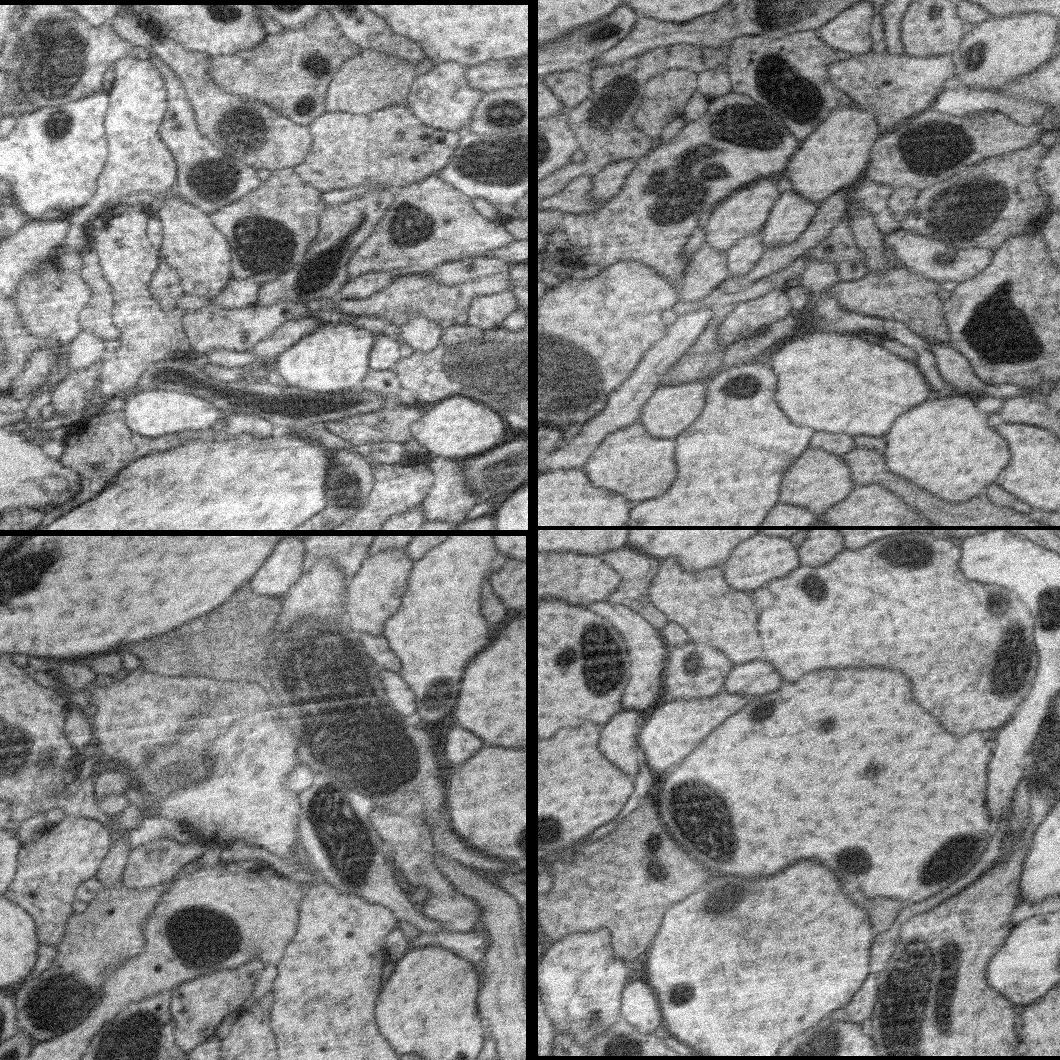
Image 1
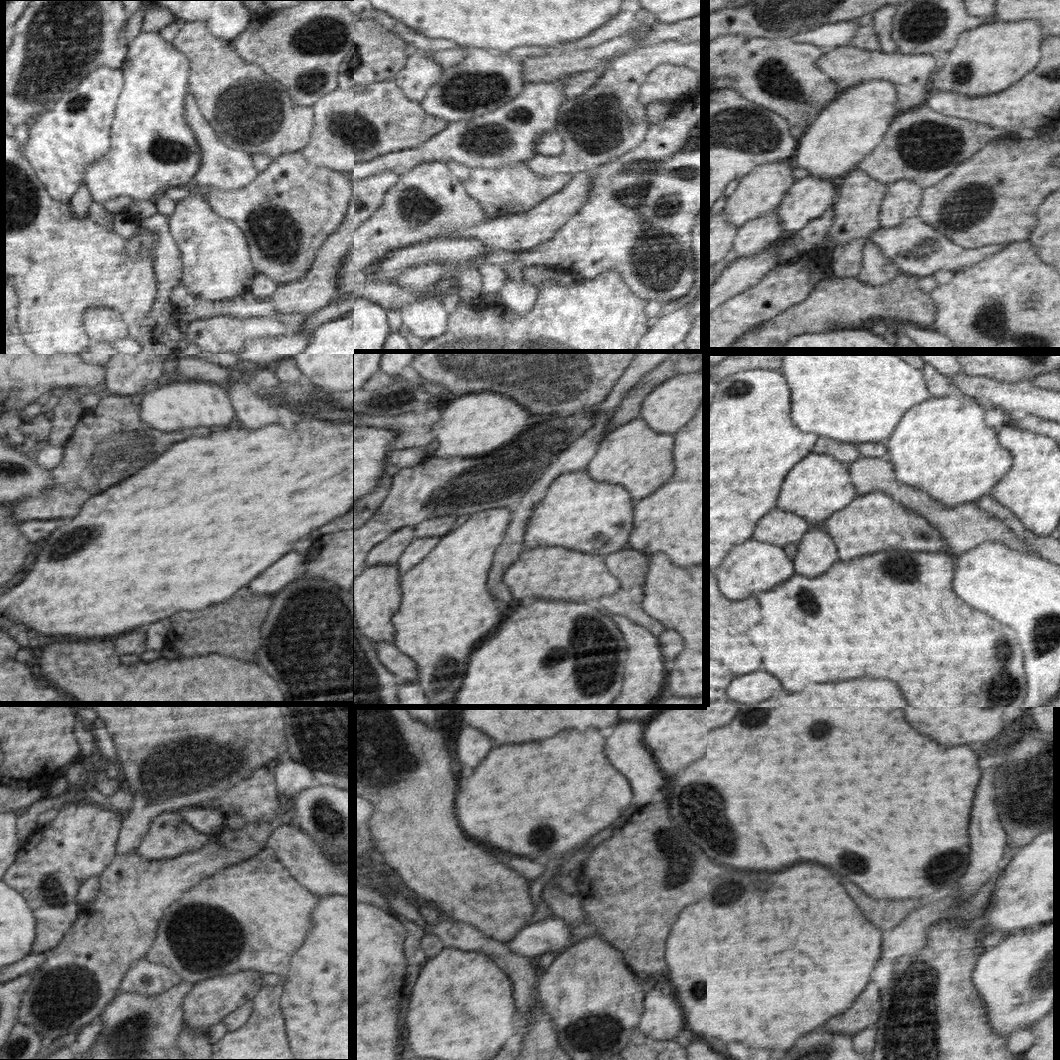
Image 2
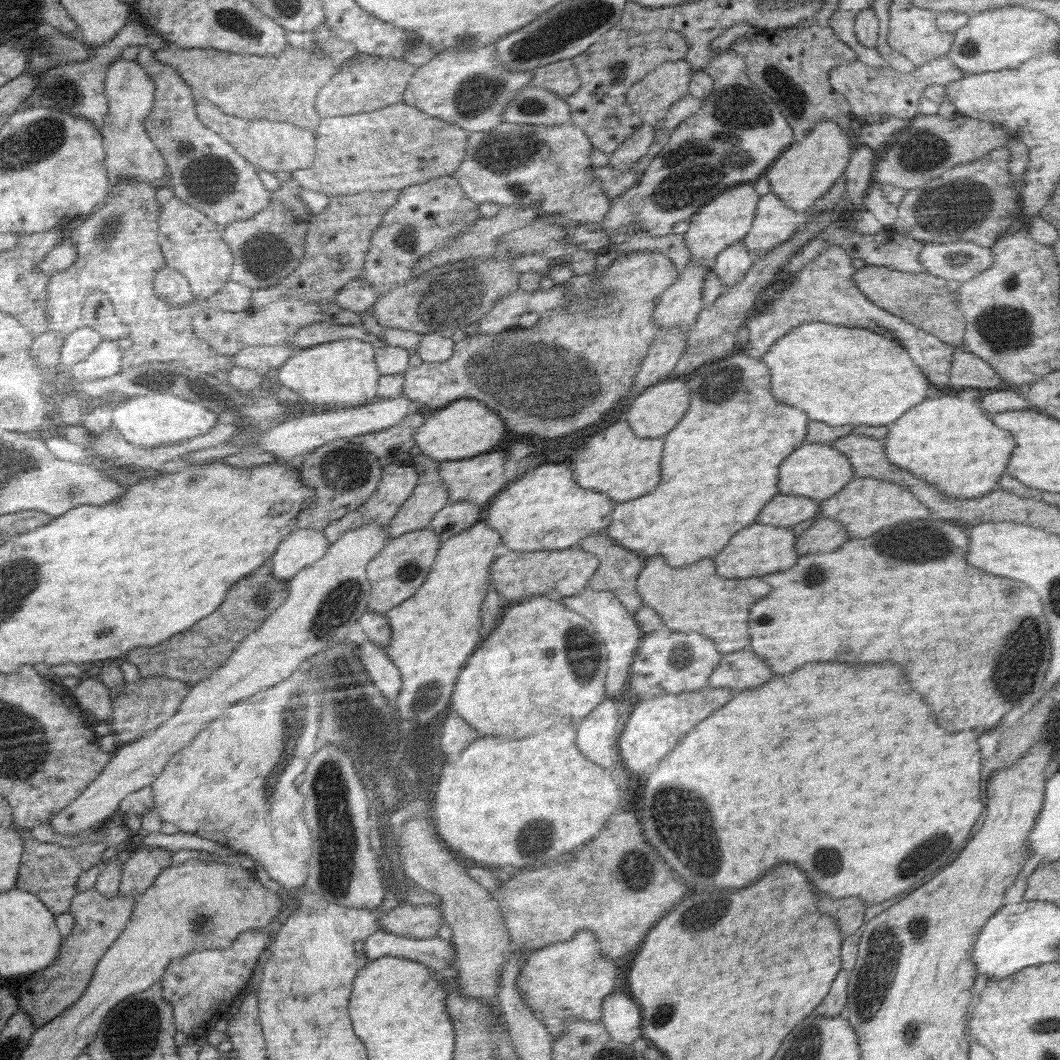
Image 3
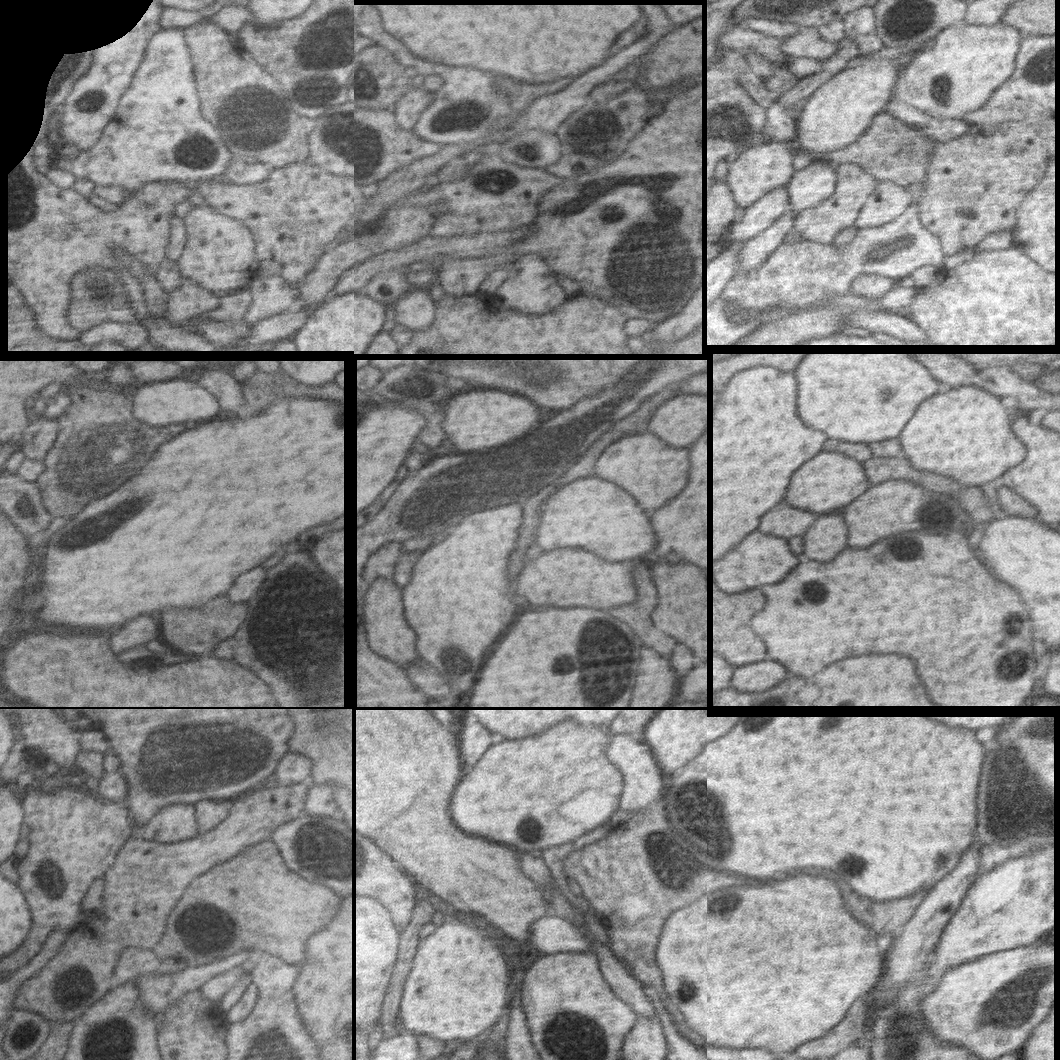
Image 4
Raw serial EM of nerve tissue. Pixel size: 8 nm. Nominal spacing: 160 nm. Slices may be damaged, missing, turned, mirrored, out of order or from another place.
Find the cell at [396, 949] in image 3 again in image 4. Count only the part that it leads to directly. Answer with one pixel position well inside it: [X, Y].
[551, 935]

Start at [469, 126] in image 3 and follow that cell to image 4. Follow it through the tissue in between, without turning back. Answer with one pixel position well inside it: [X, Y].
[408, 110]

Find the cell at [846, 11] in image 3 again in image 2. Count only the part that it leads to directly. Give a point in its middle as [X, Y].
[830, 36]

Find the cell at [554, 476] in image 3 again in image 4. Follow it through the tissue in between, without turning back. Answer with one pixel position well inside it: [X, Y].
[593, 513]

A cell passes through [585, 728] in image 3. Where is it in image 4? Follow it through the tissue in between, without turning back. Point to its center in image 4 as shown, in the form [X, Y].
[642, 773]

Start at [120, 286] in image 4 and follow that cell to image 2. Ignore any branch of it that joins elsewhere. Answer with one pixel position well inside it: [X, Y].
[101, 324]

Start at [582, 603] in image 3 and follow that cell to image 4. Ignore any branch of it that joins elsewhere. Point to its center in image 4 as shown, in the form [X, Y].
[657, 682]

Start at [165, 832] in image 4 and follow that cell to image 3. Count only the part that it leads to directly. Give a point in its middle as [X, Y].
[144, 865]

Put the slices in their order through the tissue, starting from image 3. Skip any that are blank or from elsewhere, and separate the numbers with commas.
3, 1, 2, 4

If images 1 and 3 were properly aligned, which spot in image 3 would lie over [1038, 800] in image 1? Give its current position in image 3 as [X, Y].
[1025, 789]

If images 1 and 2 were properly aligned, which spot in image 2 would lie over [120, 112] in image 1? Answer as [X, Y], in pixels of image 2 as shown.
[131, 101]

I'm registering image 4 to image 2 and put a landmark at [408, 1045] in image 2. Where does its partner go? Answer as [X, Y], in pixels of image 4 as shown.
[398, 1030]

